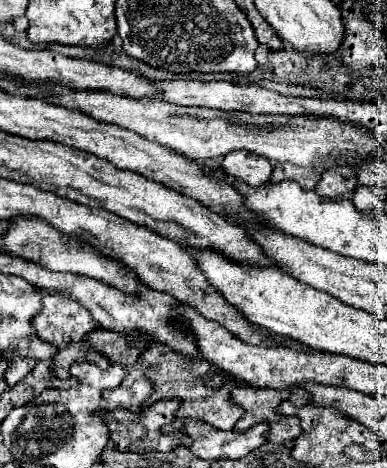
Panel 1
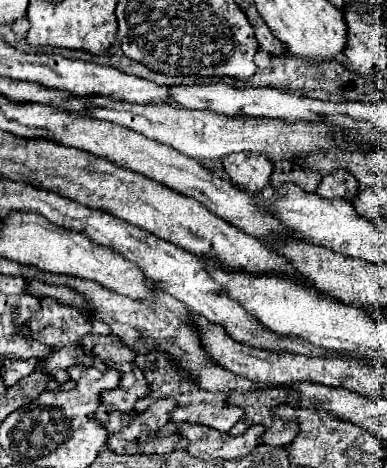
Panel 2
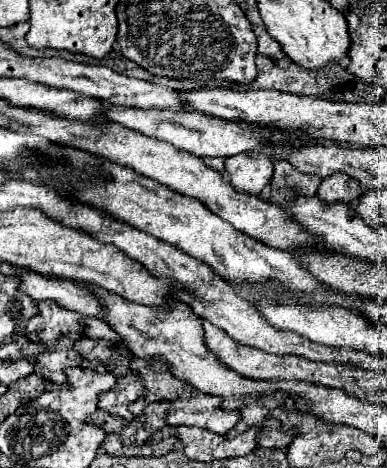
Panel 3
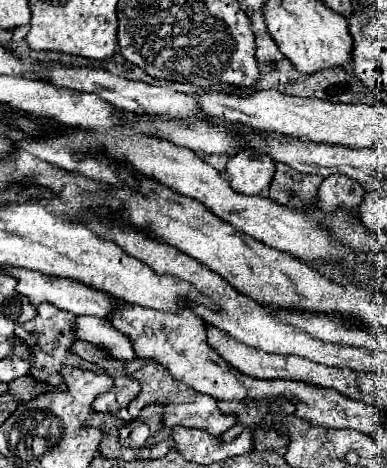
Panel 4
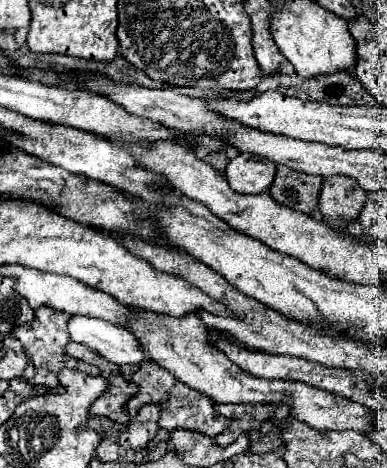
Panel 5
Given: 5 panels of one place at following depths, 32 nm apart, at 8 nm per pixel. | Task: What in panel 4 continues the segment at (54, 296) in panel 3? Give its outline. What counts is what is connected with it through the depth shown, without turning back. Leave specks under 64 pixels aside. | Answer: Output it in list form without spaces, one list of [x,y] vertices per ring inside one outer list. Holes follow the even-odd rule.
[[[12,266],[8,268],[8,272],[4,272],[8,276],[14,276],[18,280],[18,292],[22,296],[26,296],[32,306],[38,306],[42,302],[48,302],[60,310],[66,310],[66,312],[72,312],[72,314],[84,314],[84,316],[98,316],[98,318],[104,318],[104,320],[110,320],[114,314],[116,314],[116,304],[114,300],[100,292],[100,290],[94,290],[94,288],[88,288],[86,284],[80,284],[72,278],[62,278],[62,276],[50,276],[50,274],[42,274],[42,272],[36,272],[36,270],[28,270],[28,268],[18,268],[18,266]]]

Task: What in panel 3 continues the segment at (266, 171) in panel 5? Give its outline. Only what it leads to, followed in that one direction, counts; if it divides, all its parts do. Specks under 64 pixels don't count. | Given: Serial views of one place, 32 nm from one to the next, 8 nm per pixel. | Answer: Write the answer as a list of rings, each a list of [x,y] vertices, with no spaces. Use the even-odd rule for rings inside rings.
[[[242,152],[226,158],[226,172],[236,192],[260,194],[270,184],[274,164],[268,152]]]

